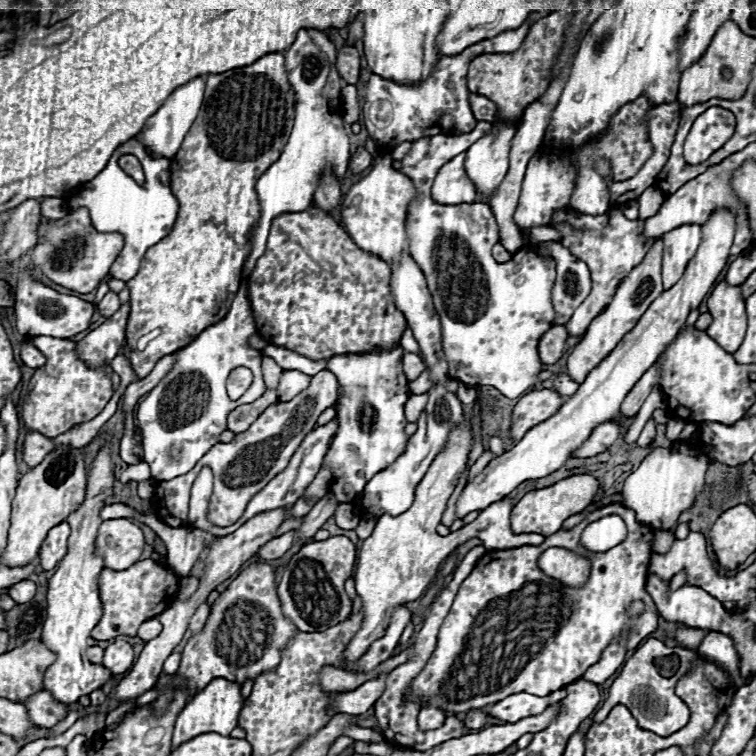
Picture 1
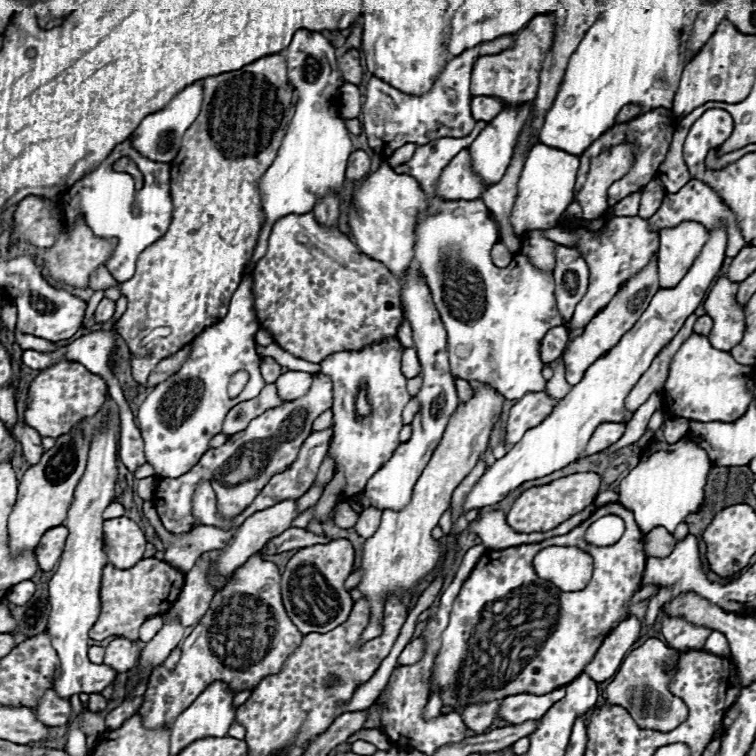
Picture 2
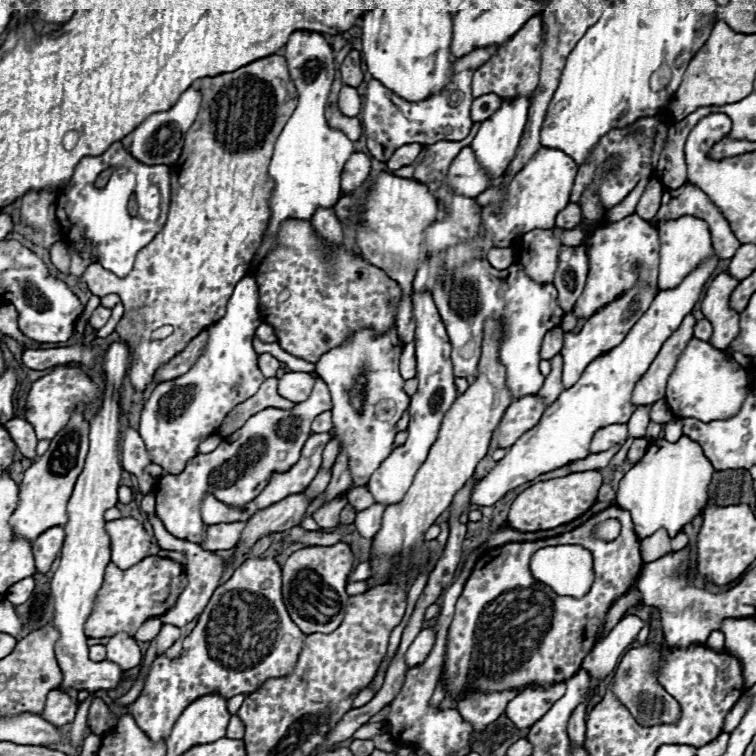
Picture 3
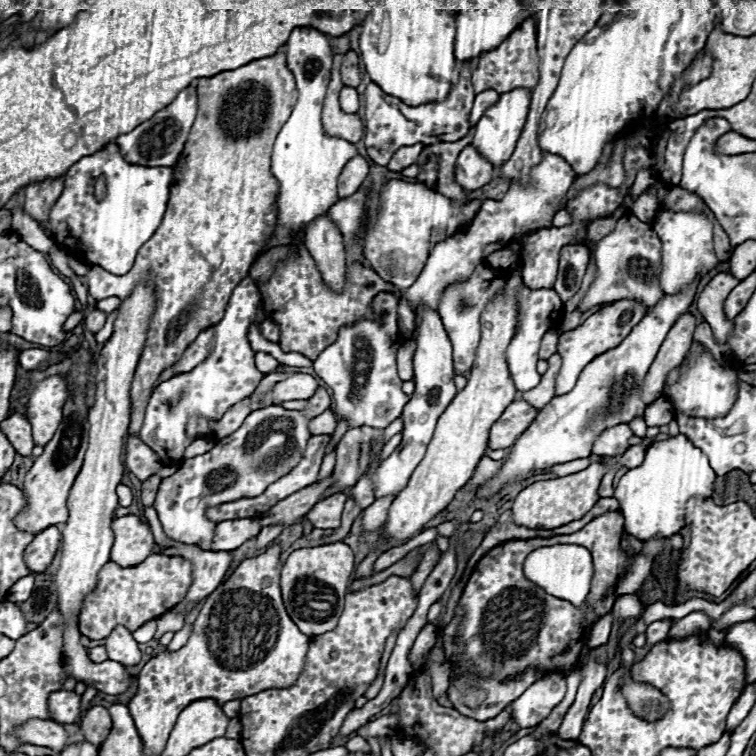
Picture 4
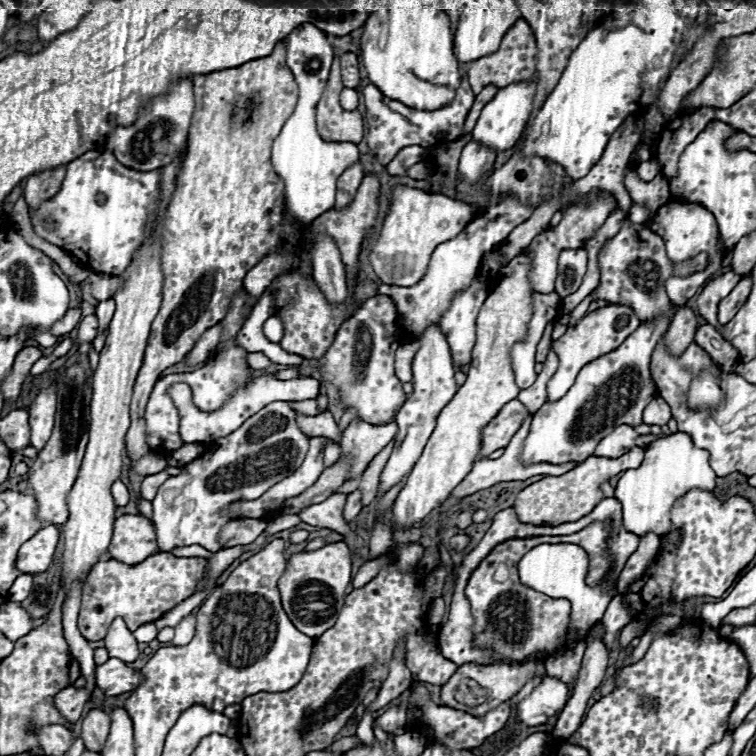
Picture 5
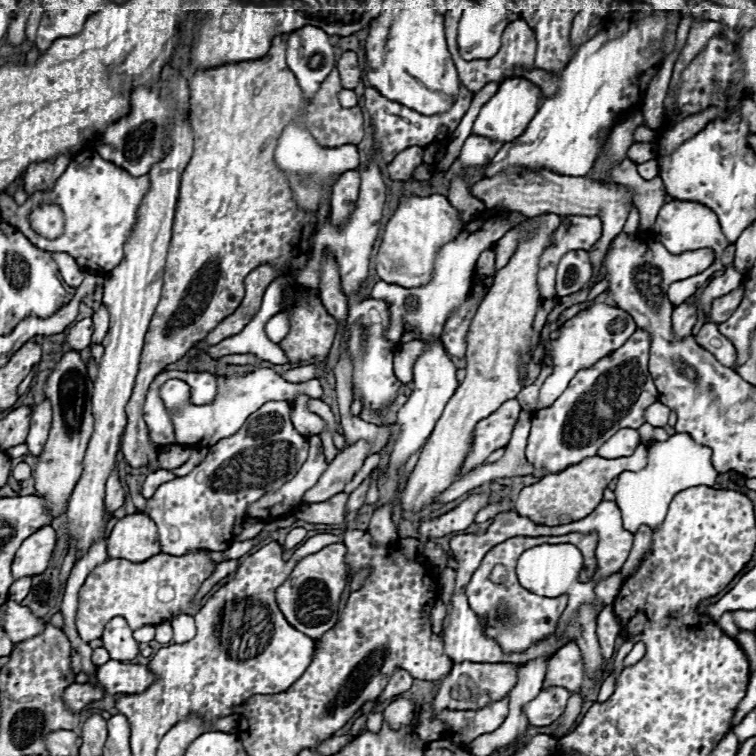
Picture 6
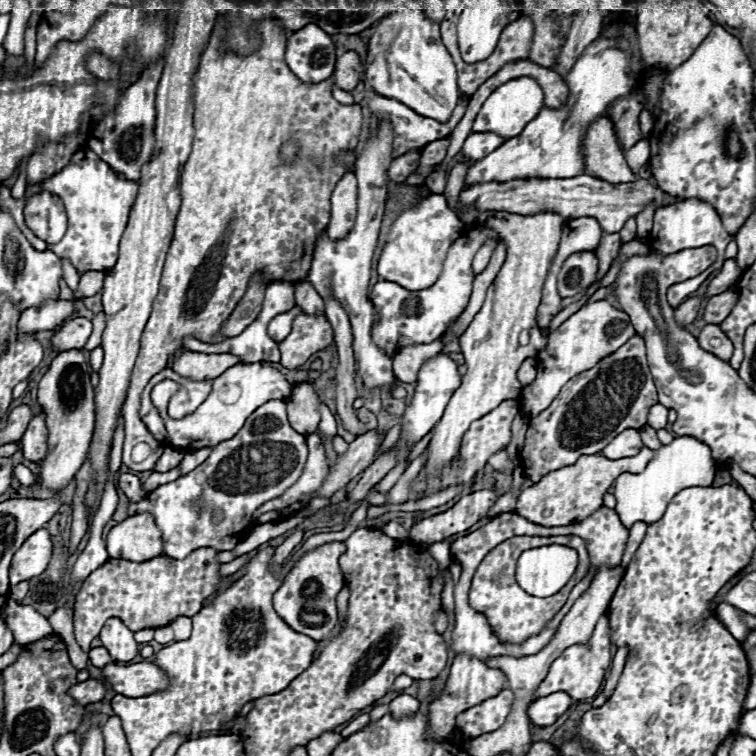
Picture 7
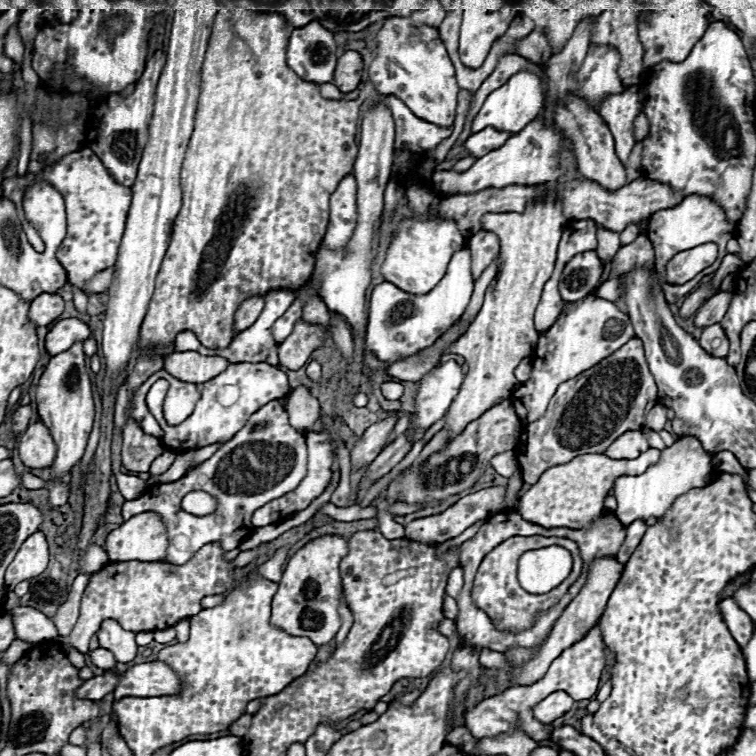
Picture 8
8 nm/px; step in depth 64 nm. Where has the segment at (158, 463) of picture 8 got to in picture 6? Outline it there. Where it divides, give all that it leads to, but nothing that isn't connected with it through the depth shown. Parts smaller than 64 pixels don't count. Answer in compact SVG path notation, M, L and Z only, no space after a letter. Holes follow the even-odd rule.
M180 444L166 446L164 452L158 456L160 468L162 468L162 470L174 470L174 468L182 466L182 464L190 458L192 452L194 452L194 448L182 448Z

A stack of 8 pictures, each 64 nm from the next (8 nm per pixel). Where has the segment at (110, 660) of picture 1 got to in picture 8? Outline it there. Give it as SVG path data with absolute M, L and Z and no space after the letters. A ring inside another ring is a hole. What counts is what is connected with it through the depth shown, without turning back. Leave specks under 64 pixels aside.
M104 620L96 636L98 636L100 648L110 650L118 662L134 660L136 648L138 648L134 642L134 632L124 630L116 620Z

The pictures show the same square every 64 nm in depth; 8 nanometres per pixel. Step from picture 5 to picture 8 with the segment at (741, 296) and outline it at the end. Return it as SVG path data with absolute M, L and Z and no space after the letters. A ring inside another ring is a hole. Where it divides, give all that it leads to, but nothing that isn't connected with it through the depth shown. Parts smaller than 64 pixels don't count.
M718 292L718 294L714 294L708 302L704 302L698 308L698 312L694 316L694 324L698 328L706 328L710 324L718 324L722 320L722 316L726 314L726 308L730 304L730 296L732 296L730 292Z

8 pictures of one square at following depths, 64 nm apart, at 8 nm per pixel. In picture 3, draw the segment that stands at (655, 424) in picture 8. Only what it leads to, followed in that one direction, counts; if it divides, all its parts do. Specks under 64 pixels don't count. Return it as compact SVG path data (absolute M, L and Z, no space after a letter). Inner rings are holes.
M664 398L658 400L658 402L654 402L650 406L650 420L656 422L656 424L666 424L666 422L674 420L674 414L670 412L670 408L668 408L668 404L666 404Z

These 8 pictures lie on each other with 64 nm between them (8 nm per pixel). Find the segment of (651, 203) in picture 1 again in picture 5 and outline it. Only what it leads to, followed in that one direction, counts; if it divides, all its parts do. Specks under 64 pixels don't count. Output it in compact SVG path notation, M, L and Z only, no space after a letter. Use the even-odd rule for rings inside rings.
M632 204L632 208L628 210L628 222L632 224L644 224L648 218L648 210L640 204Z

